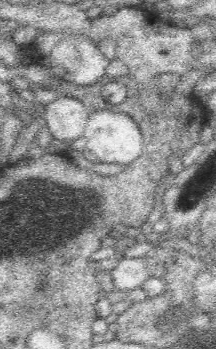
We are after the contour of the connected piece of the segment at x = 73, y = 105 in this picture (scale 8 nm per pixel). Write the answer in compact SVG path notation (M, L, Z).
M57 97L44 106L44 128L60 141L71 142L82 136L90 110L73 97Z

